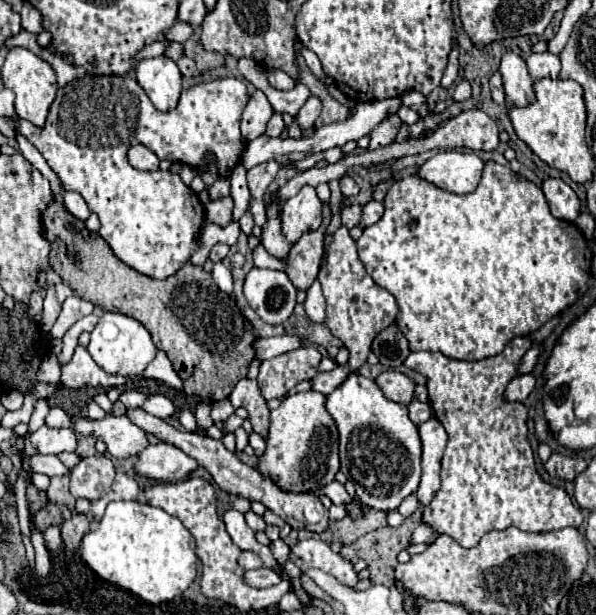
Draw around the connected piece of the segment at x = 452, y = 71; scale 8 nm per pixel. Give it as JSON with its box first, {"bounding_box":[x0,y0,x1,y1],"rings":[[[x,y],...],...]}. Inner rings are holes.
{"bounding_box":[440,45,458,89],"rings":[[[456,45],[454,51],[450,53],[450,61],[448,61],[448,67],[446,67],[446,71],[444,71],[444,77],[442,77],[440,87],[442,87],[442,89],[448,89],[448,87],[456,81],[456,77],[458,77],[458,45]]]}

